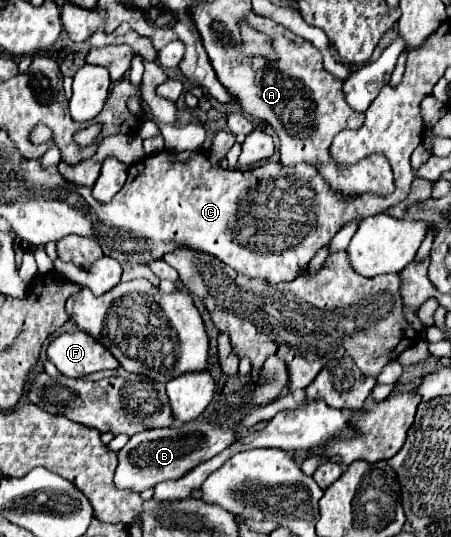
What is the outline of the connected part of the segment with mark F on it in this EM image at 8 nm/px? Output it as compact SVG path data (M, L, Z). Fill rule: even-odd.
M82 330L64 332L48 346L48 358L68 378L80 378L98 370L114 370L120 362L90 334Z

